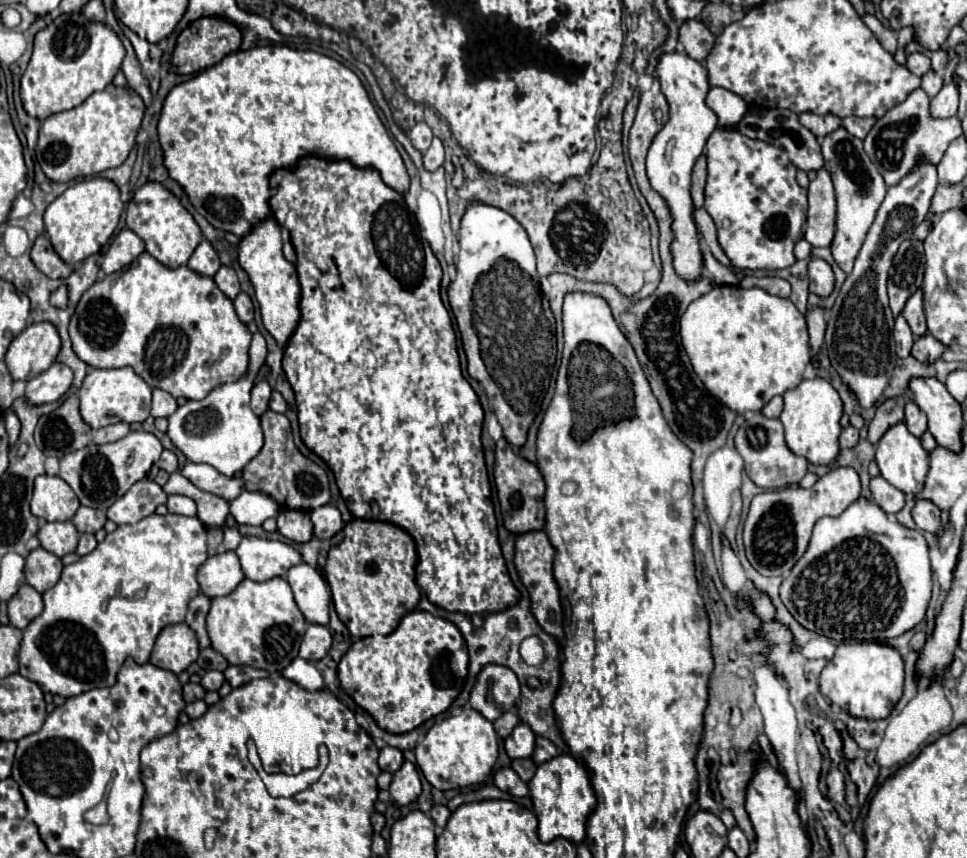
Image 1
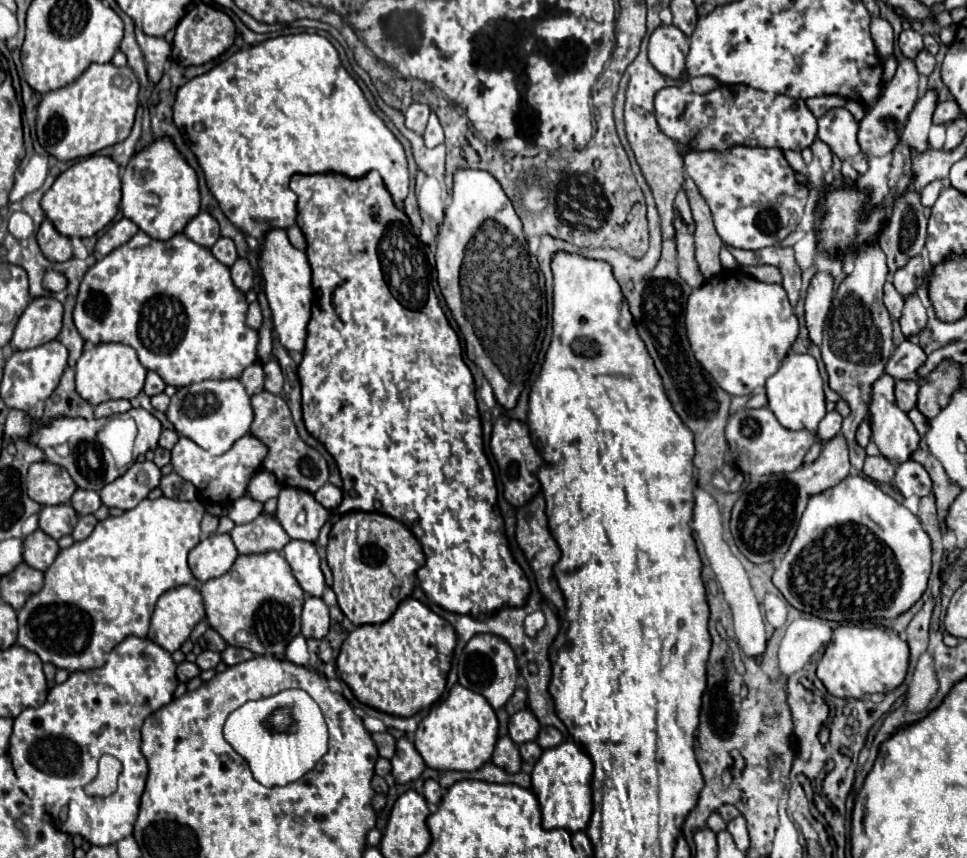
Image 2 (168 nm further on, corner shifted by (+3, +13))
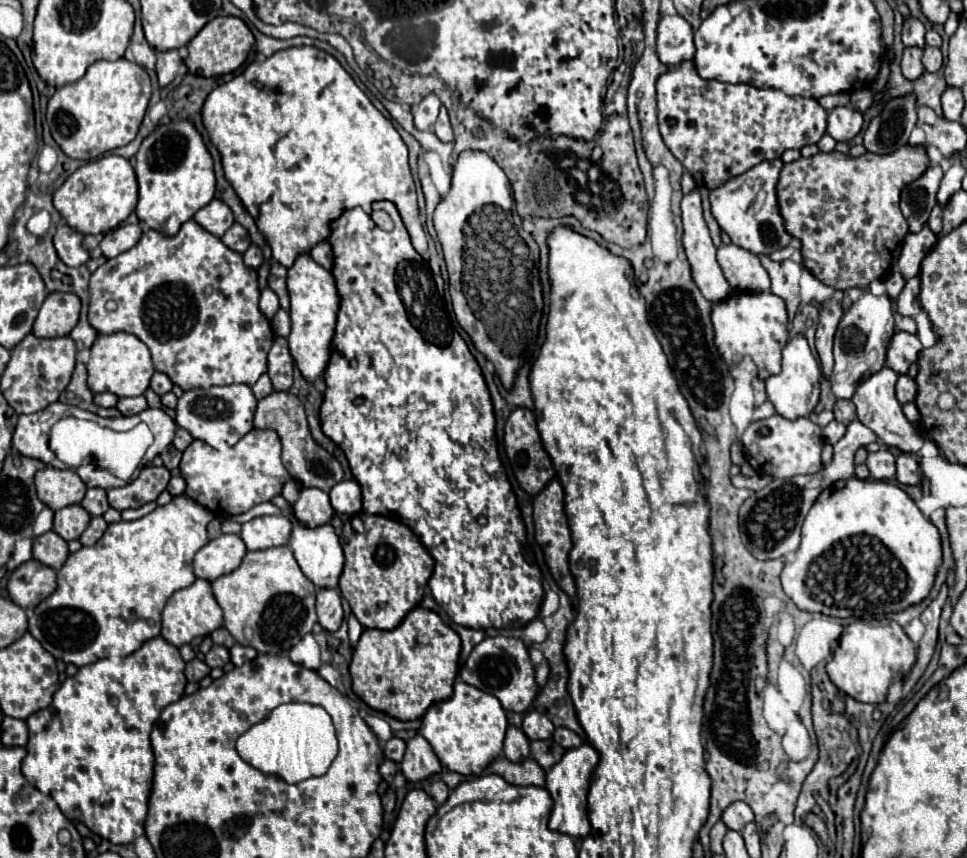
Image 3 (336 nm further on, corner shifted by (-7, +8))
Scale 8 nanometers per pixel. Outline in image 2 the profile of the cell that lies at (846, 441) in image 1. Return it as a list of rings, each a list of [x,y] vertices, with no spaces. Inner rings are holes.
[[[836,410],[828,412],[828,414],[824,416],[824,420],[820,422],[818,436],[820,436],[820,438],[824,438],[824,440],[830,440],[830,438],[834,438],[834,436],[840,432],[842,420],[844,420],[844,418],[842,418],[842,416],[840,416]]]

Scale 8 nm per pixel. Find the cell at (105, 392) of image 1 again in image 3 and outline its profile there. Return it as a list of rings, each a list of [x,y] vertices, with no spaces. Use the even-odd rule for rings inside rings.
[[[124,331],[110,333],[110,335],[98,335],[94,345],[90,347],[90,361],[86,367],[88,367],[88,385],[92,393],[110,391],[118,397],[142,395],[148,389],[150,377],[156,371],[152,365],[148,347],[136,335],[130,335]]]

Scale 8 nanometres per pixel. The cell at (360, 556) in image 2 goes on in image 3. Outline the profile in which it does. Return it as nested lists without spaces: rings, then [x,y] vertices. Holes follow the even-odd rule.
[[[364,513],[362,523],[364,535],[348,529],[340,535],[346,559],[338,587],[362,627],[396,629],[406,613],[420,605],[434,569],[434,559],[420,539],[400,521]]]

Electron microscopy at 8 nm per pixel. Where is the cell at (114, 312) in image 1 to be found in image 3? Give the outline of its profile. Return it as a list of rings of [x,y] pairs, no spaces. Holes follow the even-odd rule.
[[[188,219],[172,237],[154,229],[144,231],[132,249],[108,259],[92,273],[88,321],[98,333],[124,331],[136,335],[148,345],[154,367],[184,391],[230,383],[254,385],[268,369],[266,357],[274,341],[270,321],[262,315],[258,301],[260,287],[256,269],[246,267],[242,255],[228,249],[220,237],[202,229],[194,219]],[[108,301],[116,303],[114,311],[106,309]]]

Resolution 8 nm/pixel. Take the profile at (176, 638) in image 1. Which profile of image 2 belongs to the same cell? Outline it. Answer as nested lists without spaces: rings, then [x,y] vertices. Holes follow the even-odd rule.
[[[190,584],[166,592],[152,614],[148,638],[174,654],[190,638],[192,628],[204,618],[202,596]]]

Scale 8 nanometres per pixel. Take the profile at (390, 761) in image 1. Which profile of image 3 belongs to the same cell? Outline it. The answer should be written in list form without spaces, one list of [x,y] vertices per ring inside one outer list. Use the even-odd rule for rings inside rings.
[[[392,737],[386,745],[384,745],[384,755],[388,759],[392,759],[394,763],[400,763],[402,757],[404,757],[404,749],[406,749],[406,743],[398,737]]]

